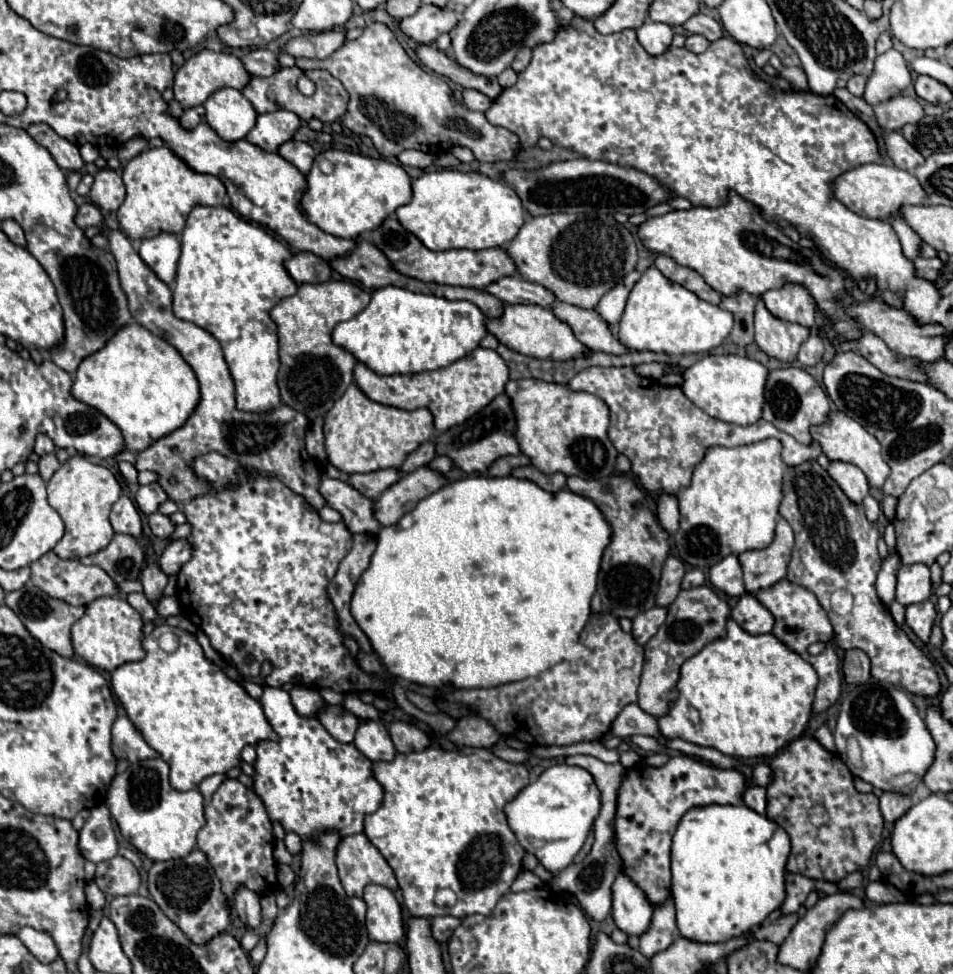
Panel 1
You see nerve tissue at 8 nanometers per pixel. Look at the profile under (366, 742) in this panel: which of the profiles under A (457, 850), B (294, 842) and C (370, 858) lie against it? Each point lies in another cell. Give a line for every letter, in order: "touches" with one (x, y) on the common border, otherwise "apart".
A: touches (385, 760)
B: apart
C: apart

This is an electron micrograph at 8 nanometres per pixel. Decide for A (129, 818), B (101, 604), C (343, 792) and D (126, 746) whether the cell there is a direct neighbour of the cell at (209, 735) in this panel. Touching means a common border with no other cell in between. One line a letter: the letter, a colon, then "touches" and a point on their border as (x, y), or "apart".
A: touches (169, 779)
B: touches (136, 660)
C: touches (268, 723)
D: touches (142, 735)

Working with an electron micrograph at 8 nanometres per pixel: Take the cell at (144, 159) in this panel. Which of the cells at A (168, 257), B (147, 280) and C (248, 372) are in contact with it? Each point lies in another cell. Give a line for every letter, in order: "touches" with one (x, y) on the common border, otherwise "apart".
A: touches (158, 234)
B: touches (126, 235)
C: touches (193, 209)

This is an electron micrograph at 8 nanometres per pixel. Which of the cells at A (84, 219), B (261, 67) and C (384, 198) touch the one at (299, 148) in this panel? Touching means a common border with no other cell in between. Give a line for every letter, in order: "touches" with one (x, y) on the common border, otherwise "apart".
A: apart
B: apart
C: touches (312, 162)

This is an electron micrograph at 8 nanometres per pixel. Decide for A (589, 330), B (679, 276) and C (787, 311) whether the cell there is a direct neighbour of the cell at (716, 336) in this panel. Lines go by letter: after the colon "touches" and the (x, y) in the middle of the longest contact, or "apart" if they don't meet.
A: touches (622, 343)
B: touches (684, 287)
C: apart

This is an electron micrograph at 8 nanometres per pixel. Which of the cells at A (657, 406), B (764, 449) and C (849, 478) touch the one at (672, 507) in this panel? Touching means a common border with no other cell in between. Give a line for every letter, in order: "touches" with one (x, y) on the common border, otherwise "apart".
A: touches (666, 493)
B: touches (679, 515)
C: apart

